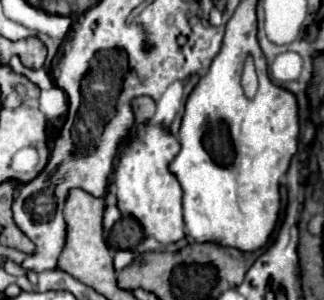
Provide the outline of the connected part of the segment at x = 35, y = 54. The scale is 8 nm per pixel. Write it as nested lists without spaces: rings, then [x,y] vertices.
[[[28,38],[28,40],[20,40],[18,42],[18,56],[22,58],[24,66],[40,68],[40,66],[44,66],[46,50],[44,50],[44,44],[40,40]]]

